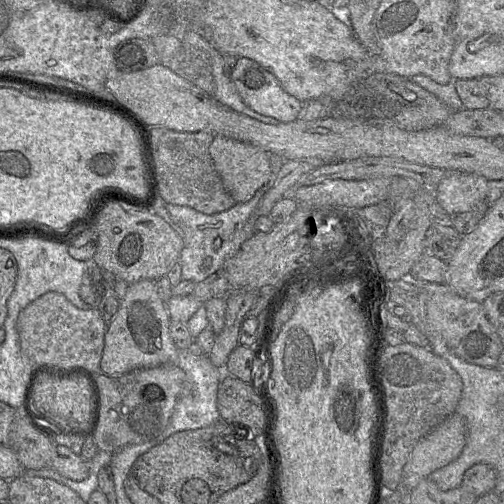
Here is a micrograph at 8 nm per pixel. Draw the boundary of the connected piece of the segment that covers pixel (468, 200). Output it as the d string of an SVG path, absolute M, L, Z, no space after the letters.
M447 171L447 175L439 182L434 189L437 202L451 216L464 213L477 207L479 204L486 201L488 180L482 176L469 174L461 171Z

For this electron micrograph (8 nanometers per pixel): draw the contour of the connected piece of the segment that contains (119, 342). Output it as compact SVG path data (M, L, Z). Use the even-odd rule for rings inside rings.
M141 280L130 284L124 298L119 301L115 317L107 323L101 372L108 376L120 376L140 368L177 364L177 356L178 349L170 335L168 308L158 294L156 281Z

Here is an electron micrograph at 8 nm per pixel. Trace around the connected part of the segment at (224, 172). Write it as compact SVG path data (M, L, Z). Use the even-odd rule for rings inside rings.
M214 135L209 153L225 189L236 203L250 200L261 187L272 179L269 156L271 152L260 147L223 135Z

